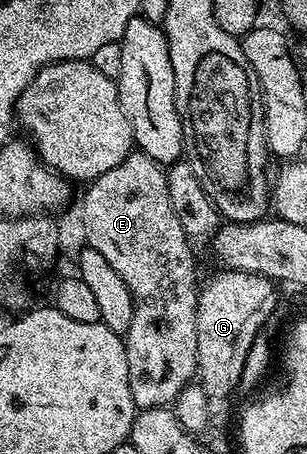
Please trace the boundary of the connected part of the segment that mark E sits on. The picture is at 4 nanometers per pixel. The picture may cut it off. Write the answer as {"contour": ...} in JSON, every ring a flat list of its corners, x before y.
{"contour":[[134,150,119,166,107,170,99,179,88,185,81,200,81,228,85,231,84,243,99,250,107,262,111,262,119,278,127,282,127,290,133,295,135,314,131,314,131,326,123,333,127,354,127,378,131,386,131,398,138,409,167,408,179,398,184,388,190,387,197,376,197,294,199,279,193,265,194,245,186,236,175,210,171,210,167,190,167,172,146,152]]}

